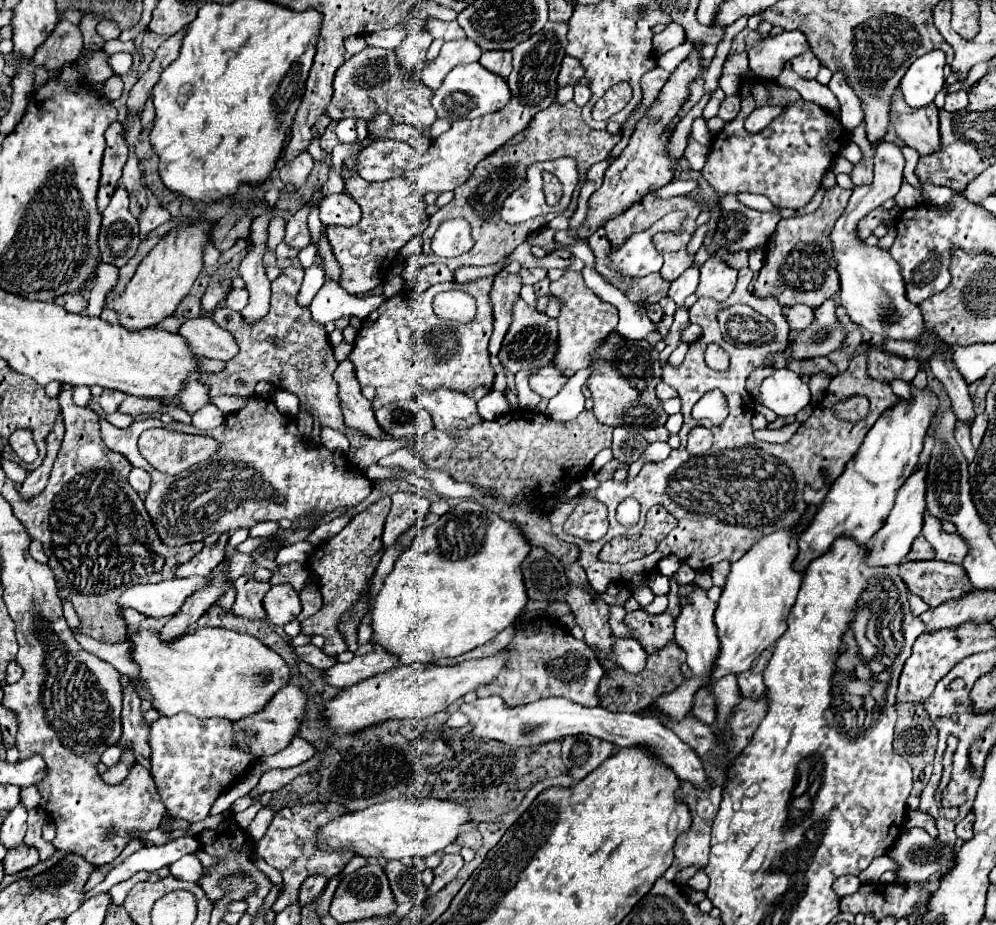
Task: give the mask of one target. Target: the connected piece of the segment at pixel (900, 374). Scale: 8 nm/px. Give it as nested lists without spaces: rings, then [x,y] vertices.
[[[870,347],[866,355],[868,355],[868,373],[872,373],[874,379],[884,383],[890,383],[894,379],[912,381],[920,367],[918,361],[900,361],[900,357],[892,357],[890,353],[884,353],[876,347]]]

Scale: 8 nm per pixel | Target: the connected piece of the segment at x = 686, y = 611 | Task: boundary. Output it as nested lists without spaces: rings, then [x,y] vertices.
[[[694,585],[694,589],[686,595],[686,605],[682,605],[678,617],[674,619],[676,643],[686,651],[686,663],[690,671],[698,677],[708,675],[708,669],[712,669],[712,661],[716,659],[716,651],[720,645],[716,637],[716,625],[712,625],[712,613],[716,609],[716,603],[712,603],[706,593],[708,591],[704,587]]]

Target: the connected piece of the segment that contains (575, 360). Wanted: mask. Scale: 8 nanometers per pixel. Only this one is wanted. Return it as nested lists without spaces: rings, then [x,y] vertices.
[[[566,269],[564,275],[550,283],[550,293],[556,295],[562,301],[558,327],[560,327],[560,349],[556,353],[554,367],[560,371],[578,371],[584,367],[590,367],[596,355],[596,349],[602,345],[602,341],[616,329],[618,323],[618,309],[600,297],[596,297],[584,283],[580,271]]]

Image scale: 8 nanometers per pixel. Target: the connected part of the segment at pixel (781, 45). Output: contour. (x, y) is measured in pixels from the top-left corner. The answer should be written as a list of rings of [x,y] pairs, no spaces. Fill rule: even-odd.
[[[784,31],[782,35],[762,37],[750,51],[750,69],[758,79],[776,81],[786,61],[808,51],[810,45],[800,31]]]

